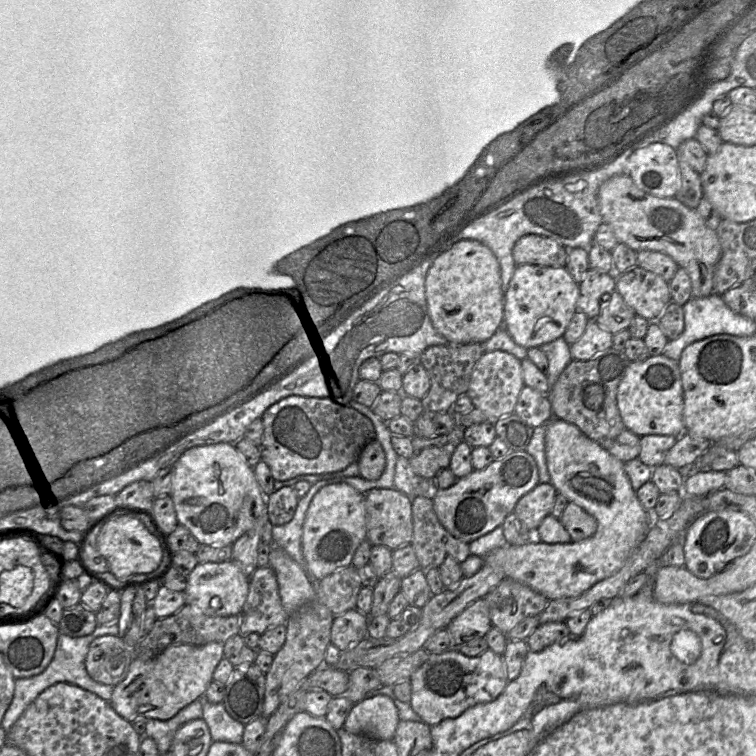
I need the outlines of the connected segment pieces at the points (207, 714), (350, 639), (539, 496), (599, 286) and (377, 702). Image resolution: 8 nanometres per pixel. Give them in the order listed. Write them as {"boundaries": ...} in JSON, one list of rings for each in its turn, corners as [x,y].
{"boundaries":[[[[204,695],[199,699],[203,708],[202,719],[208,725],[212,740],[241,744],[245,725],[233,719],[223,703],[211,703]]],[[[356,608],[336,615],[331,628],[331,643],[342,652],[352,648],[368,636],[368,619]]],[[[539,483],[518,500],[513,513],[528,530],[535,532],[543,519],[551,515],[557,493],[551,483]]],[[[590,268],[579,284],[577,309],[589,320],[596,320],[602,299],[616,289],[616,274],[600,272]]],[[[387,695],[365,697],[352,707],[343,728],[379,740],[393,740],[400,722],[394,701]]]]}

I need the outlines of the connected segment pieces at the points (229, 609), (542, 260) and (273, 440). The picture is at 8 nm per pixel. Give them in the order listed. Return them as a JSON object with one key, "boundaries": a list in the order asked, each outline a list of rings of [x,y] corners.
{"boundaries":[[[[233,560],[225,562],[198,563],[188,575],[188,583],[184,591],[186,603],[198,607],[208,616],[240,615],[249,592],[250,577]]],[[[529,234],[516,241],[512,254],[516,265],[561,268],[566,267],[568,250],[552,238]]],[[[289,396],[270,406],[261,417],[263,438],[261,459],[268,465],[276,481],[285,481],[305,474],[339,472],[357,462],[363,448],[376,439],[372,421],[354,408],[332,400]]]]}

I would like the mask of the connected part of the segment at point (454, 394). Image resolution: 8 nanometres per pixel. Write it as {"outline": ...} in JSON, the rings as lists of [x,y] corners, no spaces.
{"outline":[[[447,343],[424,350],[420,355],[420,361],[430,377],[430,389],[422,399],[424,412],[452,412],[458,397],[468,392],[472,371],[483,354],[481,343]]]}

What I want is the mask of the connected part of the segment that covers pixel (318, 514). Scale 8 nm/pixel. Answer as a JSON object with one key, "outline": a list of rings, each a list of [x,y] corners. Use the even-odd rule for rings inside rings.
{"outline":[[[331,483],[313,497],[303,524],[302,551],[310,578],[321,580],[352,565],[358,546],[367,540],[365,494],[347,483]]]}

